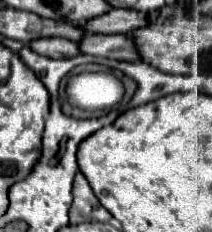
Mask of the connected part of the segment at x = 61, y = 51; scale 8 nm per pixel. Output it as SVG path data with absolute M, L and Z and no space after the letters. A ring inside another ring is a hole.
M61 37L37 39L37 41L29 43L29 47L33 47L33 51L37 51L41 55L49 55L53 59L65 59L65 57L81 55L81 49L77 43L73 43L69 39L61 39Z

